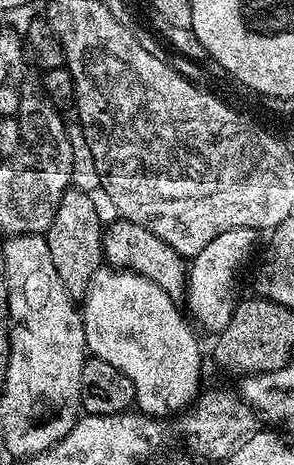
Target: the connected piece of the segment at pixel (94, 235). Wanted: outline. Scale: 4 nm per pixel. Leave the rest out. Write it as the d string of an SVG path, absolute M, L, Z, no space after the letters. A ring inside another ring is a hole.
M69 188L57 207L57 215L47 228L46 239L49 243L49 256L53 258L53 267L57 267L57 275L61 275L61 283L65 283L65 291L76 299L87 296L87 289L92 279L104 264L103 230L105 221L99 218L99 209L95 206L96 198L90 193L77 188Z

